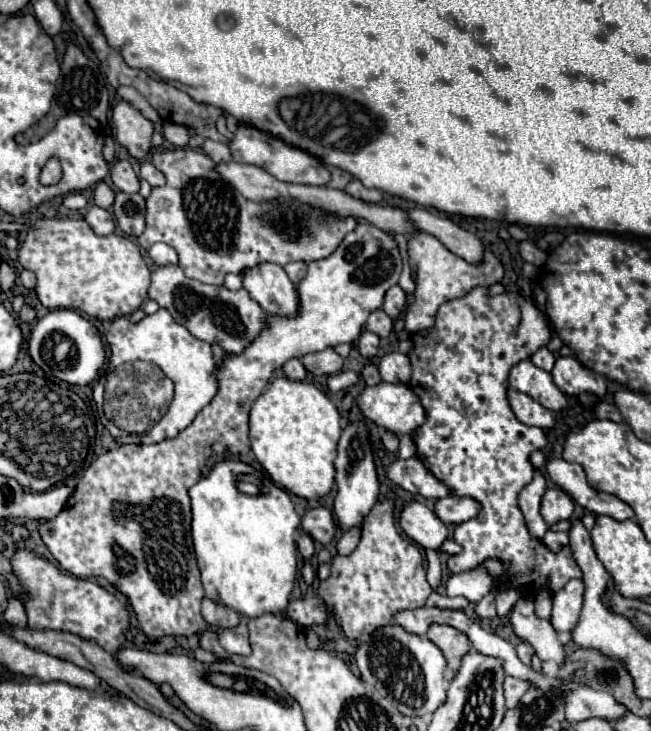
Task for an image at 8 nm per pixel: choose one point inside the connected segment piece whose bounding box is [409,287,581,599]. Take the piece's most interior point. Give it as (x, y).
(472, 441)

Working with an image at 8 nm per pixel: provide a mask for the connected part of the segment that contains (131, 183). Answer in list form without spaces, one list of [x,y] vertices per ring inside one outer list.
[[[127,159],[115,161],[111,165],[111,179],[119,191],[125,191],[125,193],[137,193],[139,191],[139,177],[135,175],[135,171]]]

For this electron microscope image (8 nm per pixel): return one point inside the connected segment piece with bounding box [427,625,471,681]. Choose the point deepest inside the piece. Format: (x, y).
(454, 644)

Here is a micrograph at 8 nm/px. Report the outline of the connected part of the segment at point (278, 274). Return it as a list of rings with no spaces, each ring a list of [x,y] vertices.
[[[263,263],[243,271],[243,287],[269,315],[295,317],[299,313],[301,305],[297,285],[289,279],[281,265]]]

